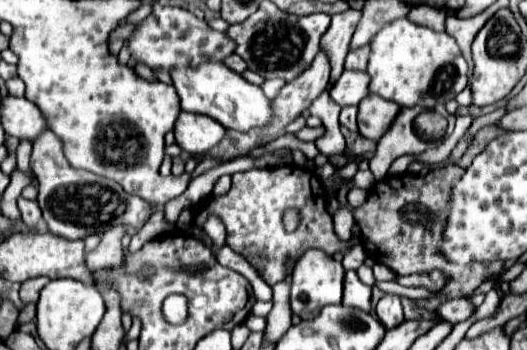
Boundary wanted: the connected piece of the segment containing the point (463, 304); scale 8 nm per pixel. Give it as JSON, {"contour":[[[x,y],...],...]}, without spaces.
{"contour":[[[450,299],[440,303],[436,309],[436,315],[448,323],[460,323],[468,319],[472,313],[474,313],[474,307],[468,299]]]}

